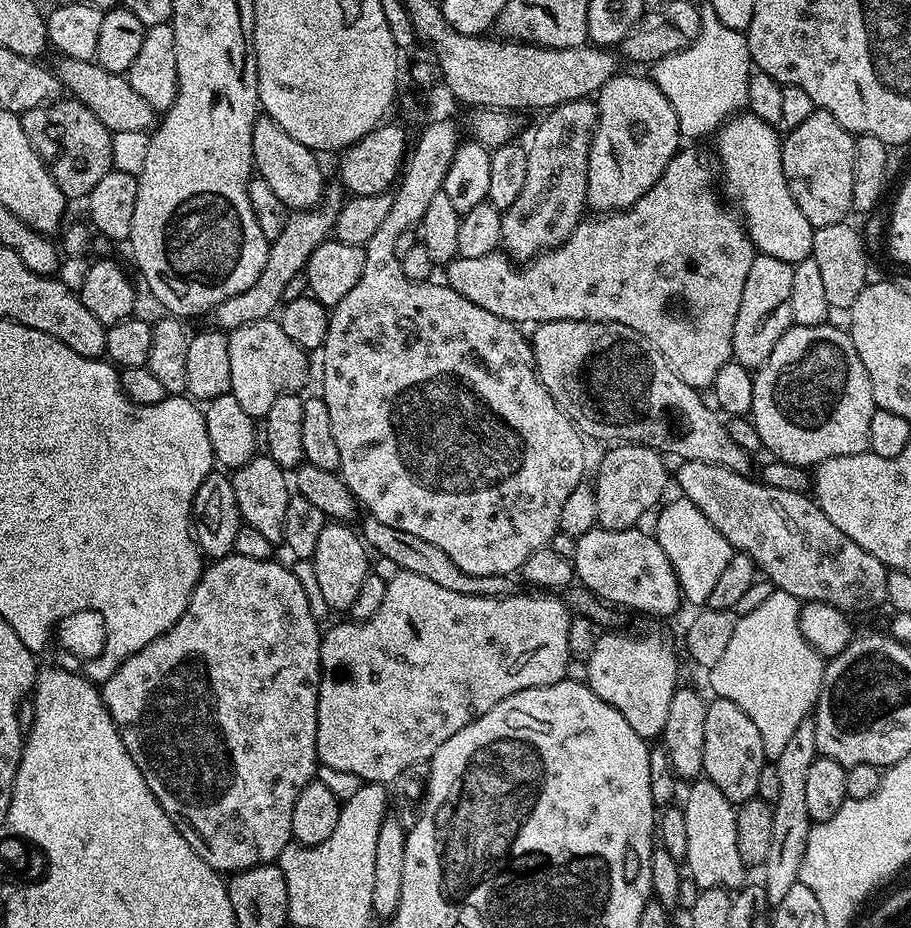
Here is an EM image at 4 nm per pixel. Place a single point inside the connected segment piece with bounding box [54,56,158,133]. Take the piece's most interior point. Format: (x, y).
(108, 95)

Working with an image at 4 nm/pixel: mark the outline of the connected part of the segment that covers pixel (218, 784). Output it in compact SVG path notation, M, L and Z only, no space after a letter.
M235 554L213 559L200 573L200 580L194 586L190 602L182 616L158 638L126 658L126 662L120 664L120 669L110 674L110 678L102 684L104 705L108 707L110 718L116 723L116 729L130 758L134 758L138 770L142 770L146 786L150 786L162 810L166 810L180 833L192 843L194 854L198 854L198 858L202 858L206 866L221 874L244 872L248 868L257 868L259 864L279 861L284 847L294 840L294 802L298 802L298 794L302 794L306 785L313 783L318 767L316 735L322 628L314 614L310 614L310 602L306 602L306 590L302 590L302 582L298 582L287 563L279 564L278 560L242 558Z

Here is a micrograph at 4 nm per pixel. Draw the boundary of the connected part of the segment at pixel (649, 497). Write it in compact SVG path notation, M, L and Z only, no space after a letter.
M620 442L609 448L612 449L601 458L600 469L596 472L596 480L594 479L598 498L596 522L606 530L635 528L652 507L655 509L665 499L664 491L668 484L670 488L670 468L668 472L664 465L665 457L661 453L645 444Z

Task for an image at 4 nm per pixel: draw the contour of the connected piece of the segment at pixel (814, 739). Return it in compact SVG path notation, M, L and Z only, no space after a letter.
M809 718L794 726L794 734L786 741L782 754L778 754L774 765L779 775L779 797L772 804L774 810L774 827L770 854L762 866L762 883L768 900L774 906L782 902L790 886L794 886L800 879L800 868L804 865L806 842L812 833L814 821L810 818L810 810L806 806L806 778L810 774L810 766L818 755L818 734L816 721Z

